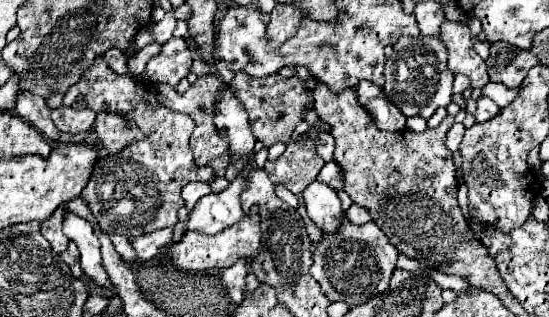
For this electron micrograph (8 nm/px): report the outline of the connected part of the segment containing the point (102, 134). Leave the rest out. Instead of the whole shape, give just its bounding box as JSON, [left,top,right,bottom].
[92,112,142,154]

